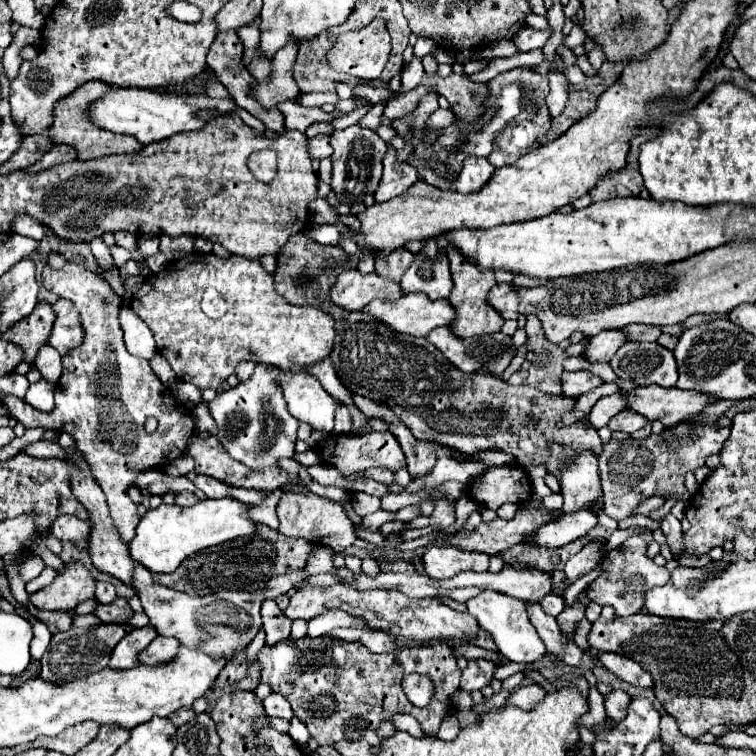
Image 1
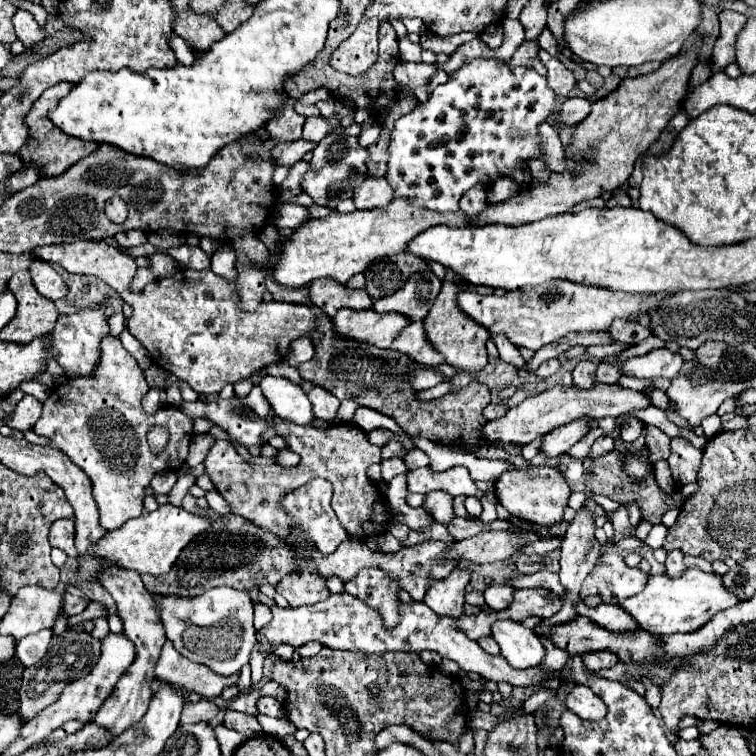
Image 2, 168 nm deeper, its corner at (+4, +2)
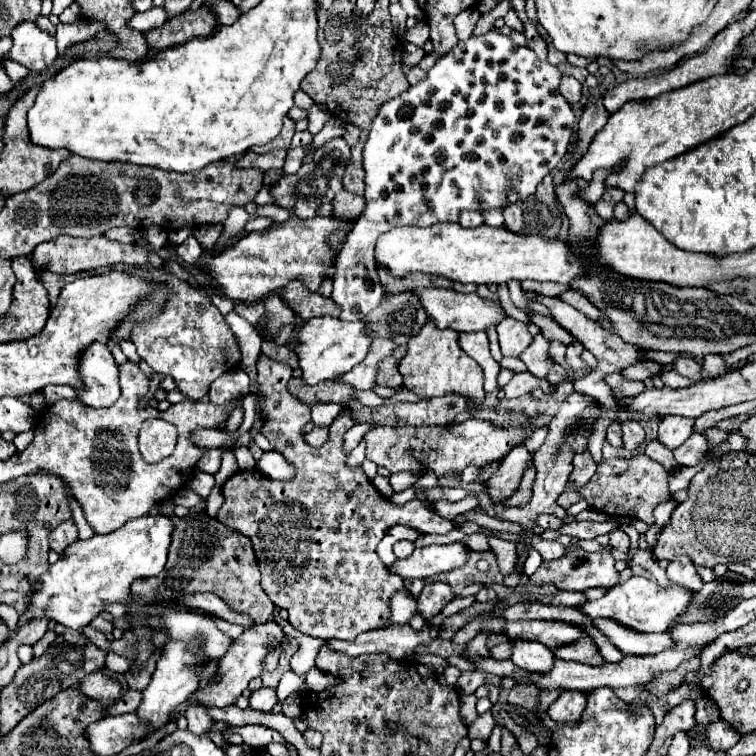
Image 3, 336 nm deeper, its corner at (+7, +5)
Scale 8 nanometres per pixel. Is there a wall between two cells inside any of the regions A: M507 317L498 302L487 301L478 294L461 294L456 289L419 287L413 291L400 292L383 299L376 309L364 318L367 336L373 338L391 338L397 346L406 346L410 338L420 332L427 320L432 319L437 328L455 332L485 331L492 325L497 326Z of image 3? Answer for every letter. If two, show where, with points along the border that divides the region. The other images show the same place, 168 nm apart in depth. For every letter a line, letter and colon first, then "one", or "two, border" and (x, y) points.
A: two, border (412, 292), (419, 300), (428, 319)

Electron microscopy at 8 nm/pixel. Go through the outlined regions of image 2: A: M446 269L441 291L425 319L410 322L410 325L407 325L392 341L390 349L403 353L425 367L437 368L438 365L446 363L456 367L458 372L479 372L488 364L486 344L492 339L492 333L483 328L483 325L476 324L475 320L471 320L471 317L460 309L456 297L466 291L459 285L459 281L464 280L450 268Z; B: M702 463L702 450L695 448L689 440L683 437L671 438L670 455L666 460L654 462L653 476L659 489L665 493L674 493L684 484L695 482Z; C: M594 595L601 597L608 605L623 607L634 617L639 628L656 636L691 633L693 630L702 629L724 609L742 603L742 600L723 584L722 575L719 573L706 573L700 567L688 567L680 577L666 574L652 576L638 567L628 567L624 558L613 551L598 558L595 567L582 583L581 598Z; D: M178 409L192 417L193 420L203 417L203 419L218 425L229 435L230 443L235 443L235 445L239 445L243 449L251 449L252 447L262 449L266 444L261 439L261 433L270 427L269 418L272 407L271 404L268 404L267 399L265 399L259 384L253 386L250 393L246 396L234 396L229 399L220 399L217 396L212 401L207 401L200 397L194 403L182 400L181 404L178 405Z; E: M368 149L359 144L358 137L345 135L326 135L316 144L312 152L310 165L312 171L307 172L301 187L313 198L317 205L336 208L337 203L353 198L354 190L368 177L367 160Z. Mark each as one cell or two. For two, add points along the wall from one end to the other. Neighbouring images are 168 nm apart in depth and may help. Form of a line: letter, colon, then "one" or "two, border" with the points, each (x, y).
A: two, border (423, 320), (425, 337), (441, 353), (445, 362)
B: two, border (666, 460), (671, 474), (677, 488)
C: two, border (651, 575), (642, 590), (625, 598), (620, 605)
D: one
E: one

